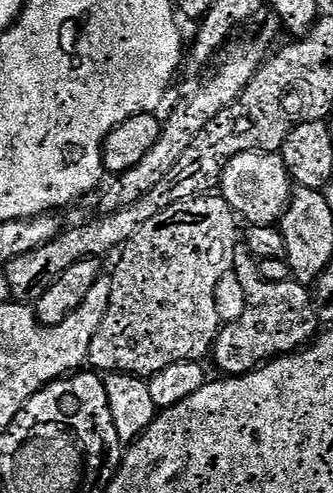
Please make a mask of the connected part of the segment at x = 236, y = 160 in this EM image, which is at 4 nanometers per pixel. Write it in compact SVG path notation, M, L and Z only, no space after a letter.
M252 147L247 153L232 158L222 172L220 196L243 222L246 220L247 226L277 226L281 222L282 213L290 205L291 192L290 172L288 167L284 167L284 159L278 151L261 153L258 147Z

